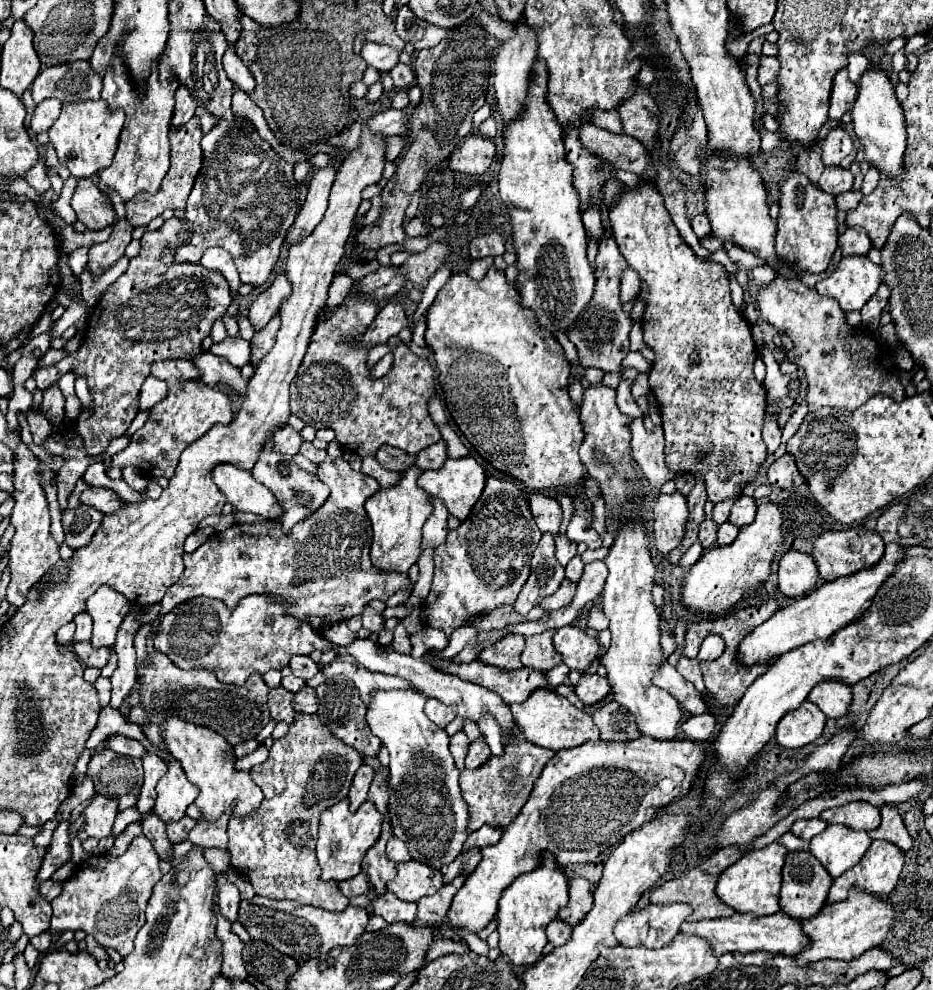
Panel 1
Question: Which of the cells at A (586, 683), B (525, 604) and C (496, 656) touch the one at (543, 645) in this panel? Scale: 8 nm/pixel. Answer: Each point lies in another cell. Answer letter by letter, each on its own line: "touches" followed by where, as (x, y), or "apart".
A: apart
B: apart
C: touches (522, 652)

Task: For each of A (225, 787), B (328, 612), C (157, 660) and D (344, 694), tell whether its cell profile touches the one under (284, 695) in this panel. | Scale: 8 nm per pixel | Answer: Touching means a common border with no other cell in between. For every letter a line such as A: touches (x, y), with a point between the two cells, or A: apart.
A: apart
B: apart
C: touches (268, 704)
D: apart

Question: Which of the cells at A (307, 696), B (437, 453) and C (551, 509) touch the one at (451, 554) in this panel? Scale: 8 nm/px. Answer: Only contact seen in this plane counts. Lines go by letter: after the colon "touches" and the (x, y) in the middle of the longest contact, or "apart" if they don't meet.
A: apart
B: apart
C: touches (532, 514)

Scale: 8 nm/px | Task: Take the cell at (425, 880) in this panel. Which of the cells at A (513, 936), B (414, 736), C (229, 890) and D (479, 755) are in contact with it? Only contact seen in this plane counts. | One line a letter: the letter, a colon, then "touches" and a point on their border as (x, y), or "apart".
A: apart
B: touches (426, 863)
C: apart
D: apart

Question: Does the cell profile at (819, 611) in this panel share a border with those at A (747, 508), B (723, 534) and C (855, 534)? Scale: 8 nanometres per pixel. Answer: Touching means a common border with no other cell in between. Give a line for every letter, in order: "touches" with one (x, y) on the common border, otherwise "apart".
A: apart
B: apart
C: touches (861, 569)

